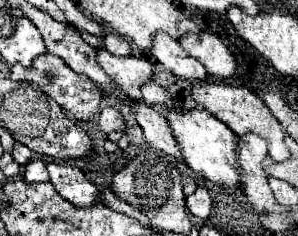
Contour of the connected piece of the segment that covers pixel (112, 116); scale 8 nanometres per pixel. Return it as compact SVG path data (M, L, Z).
M106 107L106 109L102 109L102 113L100 113L98 125L100 125L100 129L102 129L104 133L110 133L110 131L124 131L126 121L124 121L124 117L122 117L114 107Z

